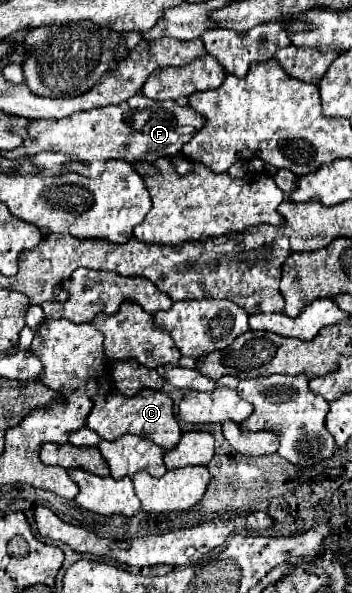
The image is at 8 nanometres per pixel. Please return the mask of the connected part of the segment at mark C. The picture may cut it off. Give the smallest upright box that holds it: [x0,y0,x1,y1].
[85,389,181,449]

